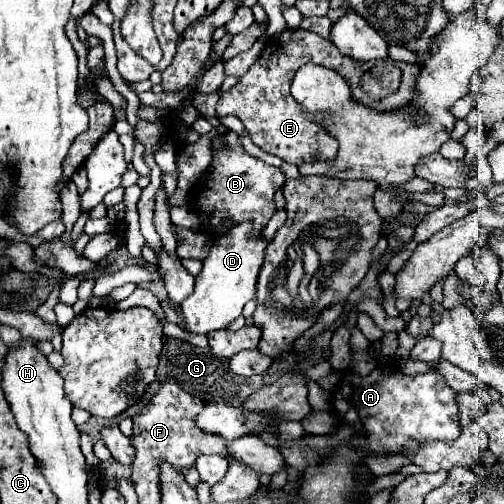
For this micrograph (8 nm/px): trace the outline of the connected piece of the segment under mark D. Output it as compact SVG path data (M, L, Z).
M236 224L226 234L218 236L204 258L202 272L196 276L194 292L180 304L184 326L192 334L208 334L212 330L228 328L238 316L242 316L244 304L256 294L256 278L264 260L268 242L262 236L252 234L252 224Z

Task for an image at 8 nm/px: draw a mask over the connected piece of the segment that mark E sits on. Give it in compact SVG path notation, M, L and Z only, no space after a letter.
M298 28L298 30L284 30L282 34L266 40L264 52L258 58L258 62L246 72L246 76L242 76L238 80L236 86L232 86L224 94L220 94L220 100L216 104L218 114L220 116L226 116L226 114L238 116L242 120L250 140L260 150L274 154L274 156L282 158L284 162L298 166L302 162L332 160L336 156L338 142L332 140L332 136L328 136L326 130L322 130L314 122L312 114L298 108L296 100L290 94L294 72L308 62L336 70L350 84L350 90L354 92L354 96L370 108L384 110L384 112L386 110L398 110L398 108L410 104L412 98L416 98L412 88L414 88L414 76L420 72L418 64L410 66L410 64L404 64L404 62L396 62L396 66L402 72L402 78L400 78L400 86L394 94L390 94L390 96L386 96L378 102L370 100L370 98L360 98L360 94L358 94L360 92L360 72L370 70L370 64L360 64L360 62L354 62L352 58L344 58L330 40L326 40L326 38L322 38L314 32L306 32L306 30Z

